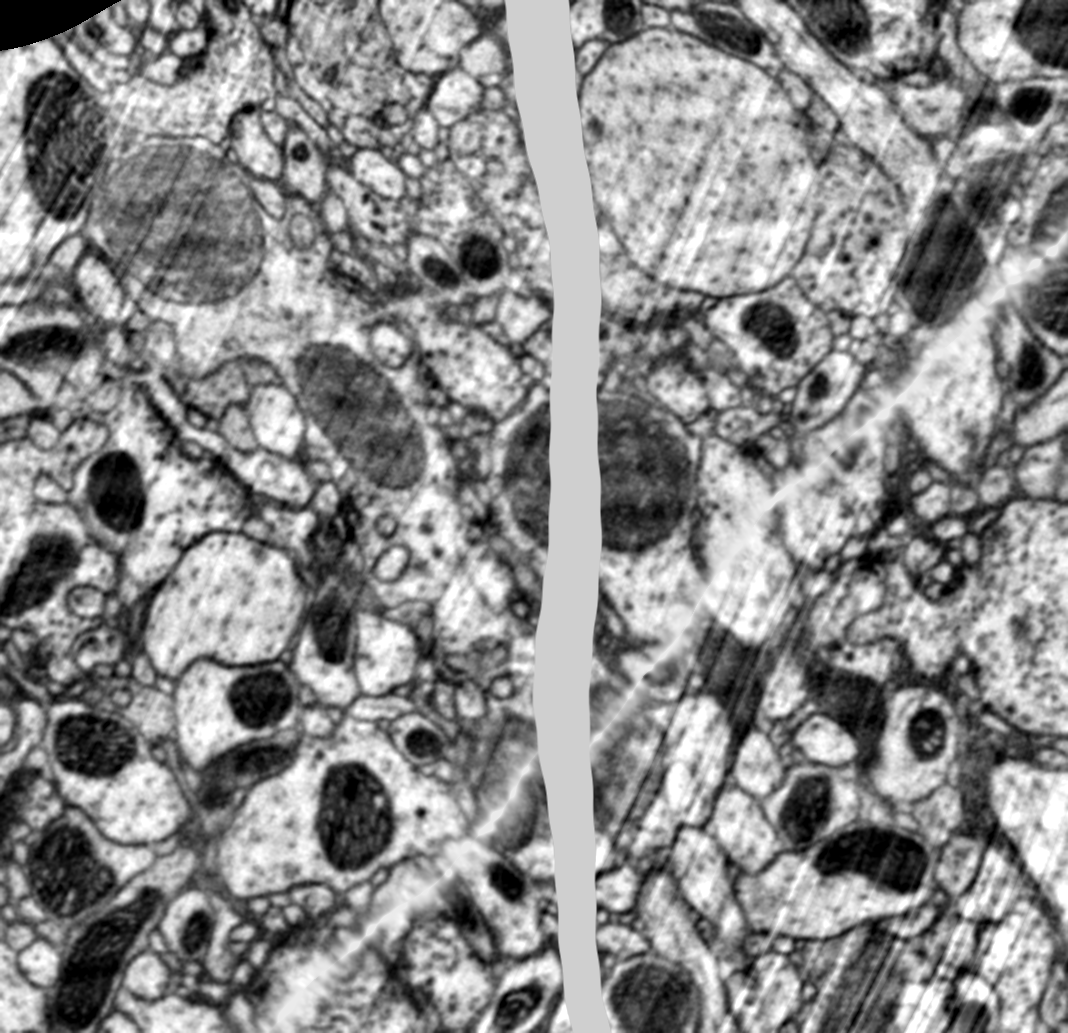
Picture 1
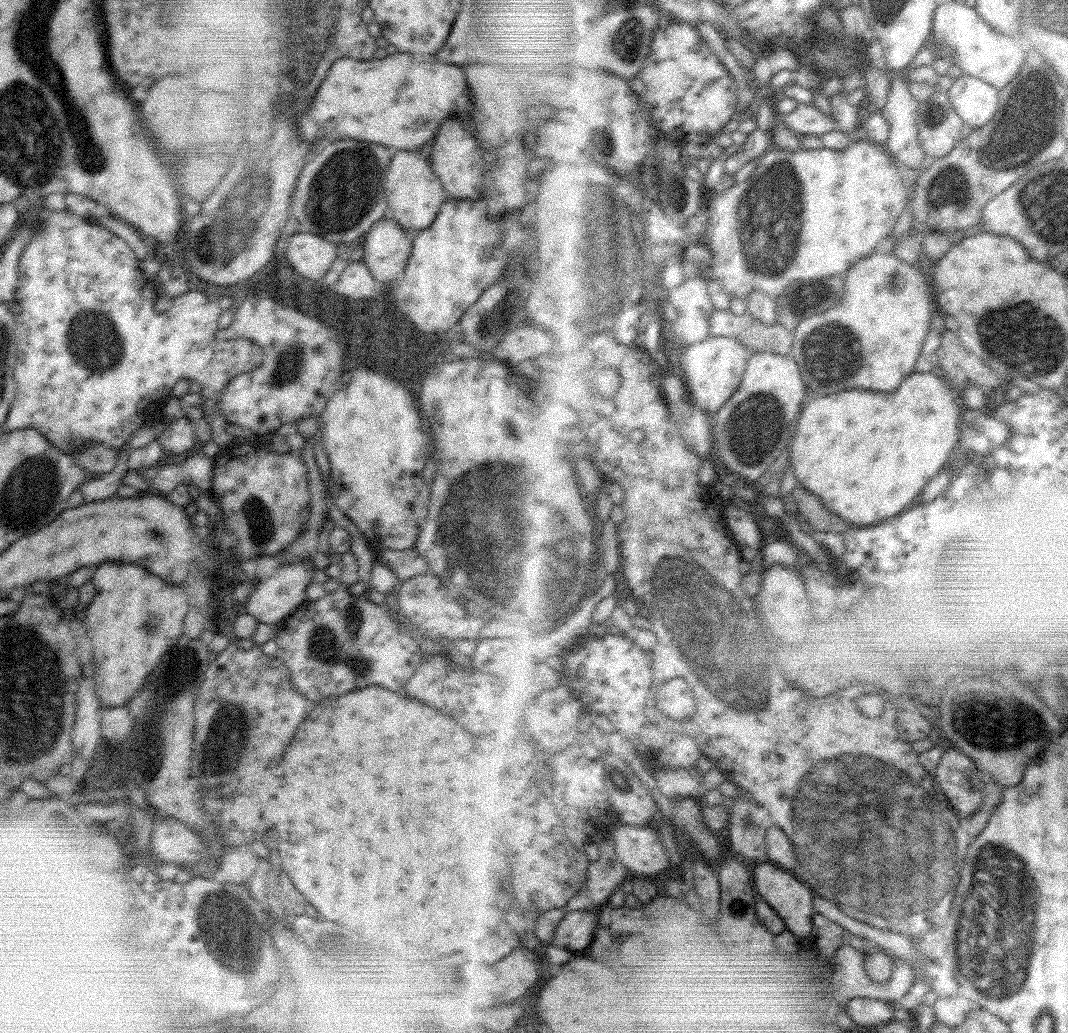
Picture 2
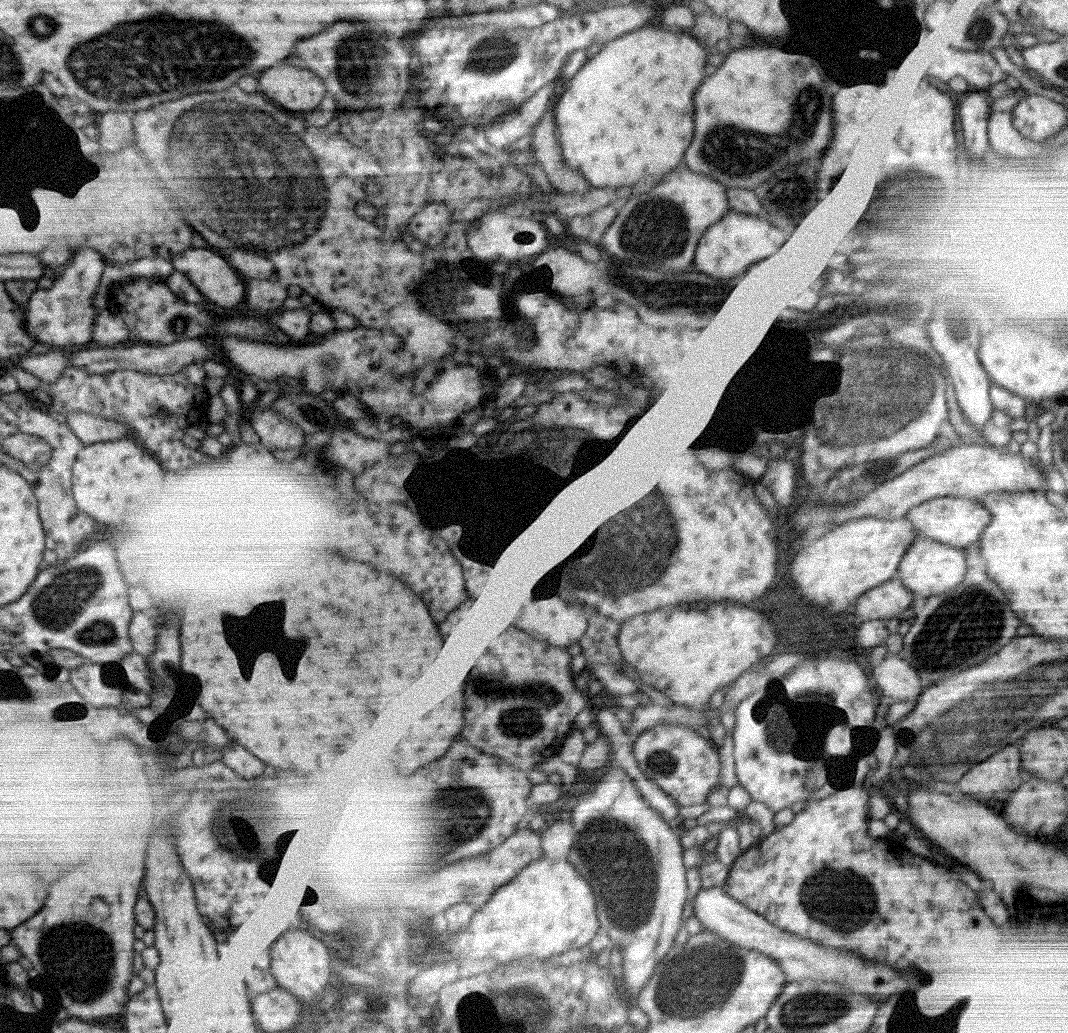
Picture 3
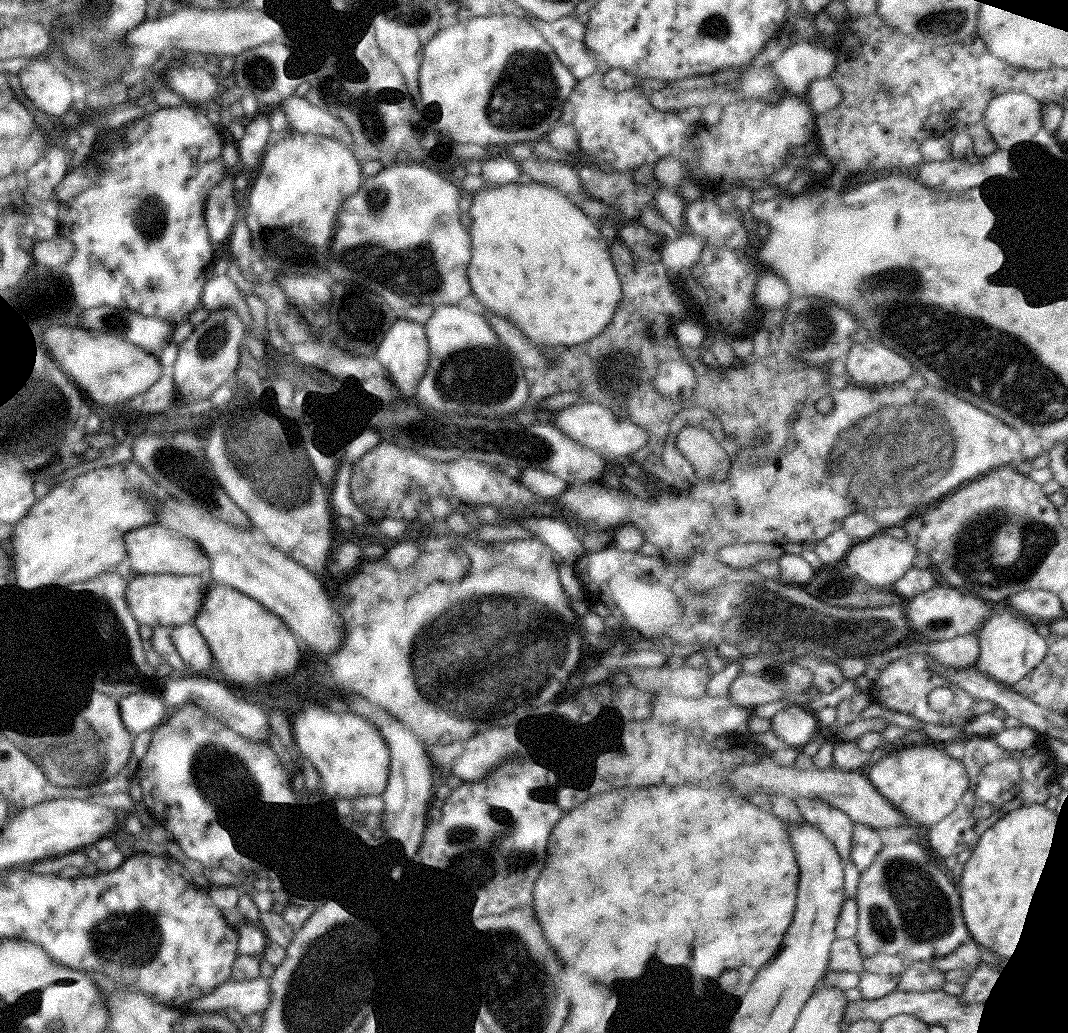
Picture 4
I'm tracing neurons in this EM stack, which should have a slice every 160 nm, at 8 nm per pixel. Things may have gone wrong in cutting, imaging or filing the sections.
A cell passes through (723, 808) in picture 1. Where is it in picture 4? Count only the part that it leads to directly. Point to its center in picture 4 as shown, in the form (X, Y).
(167, 601)

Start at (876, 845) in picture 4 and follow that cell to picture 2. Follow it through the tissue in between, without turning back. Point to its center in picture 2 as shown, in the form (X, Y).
(501, 1020)

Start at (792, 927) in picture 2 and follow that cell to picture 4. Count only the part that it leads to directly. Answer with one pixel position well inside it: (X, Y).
(880, 560)

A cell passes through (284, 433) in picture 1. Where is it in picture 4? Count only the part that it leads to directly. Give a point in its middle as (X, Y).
(596, 427)

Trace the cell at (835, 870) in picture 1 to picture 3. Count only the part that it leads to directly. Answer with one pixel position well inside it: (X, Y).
(1030, 548)

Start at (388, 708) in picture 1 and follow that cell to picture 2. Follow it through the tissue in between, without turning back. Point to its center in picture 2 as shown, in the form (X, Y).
(758, 336)

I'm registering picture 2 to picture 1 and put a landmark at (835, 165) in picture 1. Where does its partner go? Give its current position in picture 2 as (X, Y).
(250, 805)

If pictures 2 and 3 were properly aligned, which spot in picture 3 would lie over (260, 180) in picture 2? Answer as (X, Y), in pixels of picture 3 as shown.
(985, 716)

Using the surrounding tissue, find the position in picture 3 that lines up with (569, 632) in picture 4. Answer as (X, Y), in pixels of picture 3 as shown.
(487, 441)

